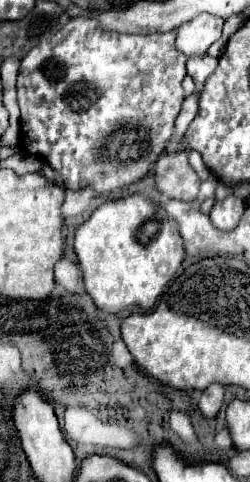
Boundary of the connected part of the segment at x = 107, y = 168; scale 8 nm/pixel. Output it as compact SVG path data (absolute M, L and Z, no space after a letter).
M78 16L78 18L70 20L70 24L66 24L66 28L62 28L54 36L46 38L38 48L32 48L32 52L28 52L20 64L16 88L18 88L18 104L22 110L22 116L20 116L22 150L46 160L48 166L52 166L60 174L60 178L68 190L82 190L86 186L92 186L98 194L108 194L112 190L124 188L124 186L140 180L156 164L156 160L164 152L168 140L172 138L174 120L176 120L182 100L184 100L182 78L186 76L186 60L188 58L182 52L178 52L178 48L176 48L176 32L146 34L146 36L144 34L122 34L122 32L116 34L110 30L102 30L94 20L90 20L86 16Z

